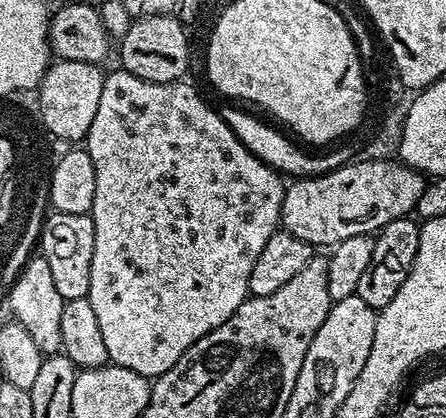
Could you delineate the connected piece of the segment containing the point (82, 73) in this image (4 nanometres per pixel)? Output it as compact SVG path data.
M57 60L50 63L39 89L42 98L41 123L50 137L70 142L84 141L85 135L91 130L95 110L99 110L99 94L103 94L105 76L101 70L91 62Z

